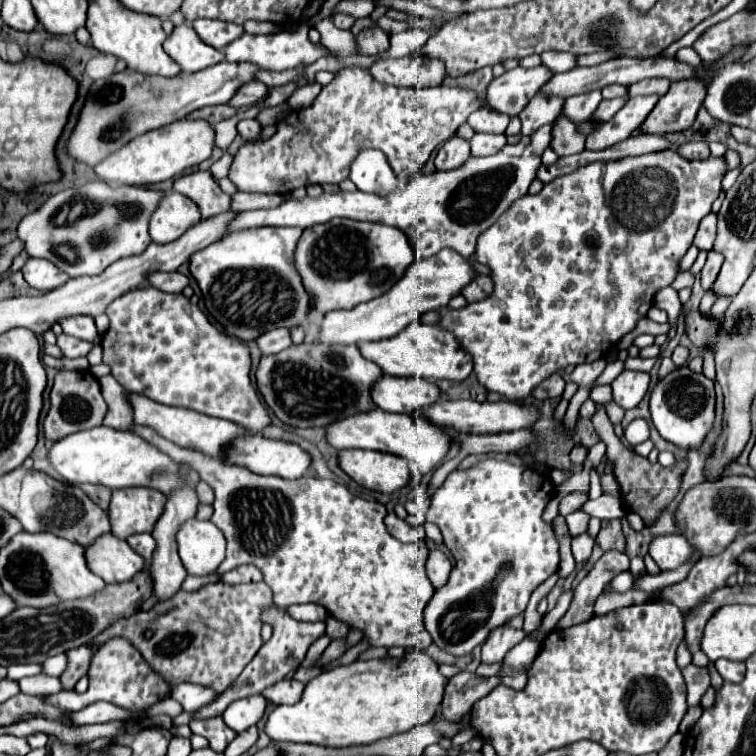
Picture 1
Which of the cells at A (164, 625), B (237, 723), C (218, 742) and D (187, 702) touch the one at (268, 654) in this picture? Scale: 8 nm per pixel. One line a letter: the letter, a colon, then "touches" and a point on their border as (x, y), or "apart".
A: touches (242, 670)
B: touches (239, 699)
C: touches (207, 717)
D: touches (208, 704)

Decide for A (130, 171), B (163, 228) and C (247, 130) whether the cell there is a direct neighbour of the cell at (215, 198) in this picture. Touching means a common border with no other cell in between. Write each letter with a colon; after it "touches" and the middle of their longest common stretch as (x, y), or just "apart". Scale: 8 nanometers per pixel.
A: touches (181, 174)
B: touches (190, 199)
C: apart

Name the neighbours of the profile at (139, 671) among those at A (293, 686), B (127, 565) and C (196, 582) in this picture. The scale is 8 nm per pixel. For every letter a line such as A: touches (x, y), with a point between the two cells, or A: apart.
A: apart
B: apart
C: apart

